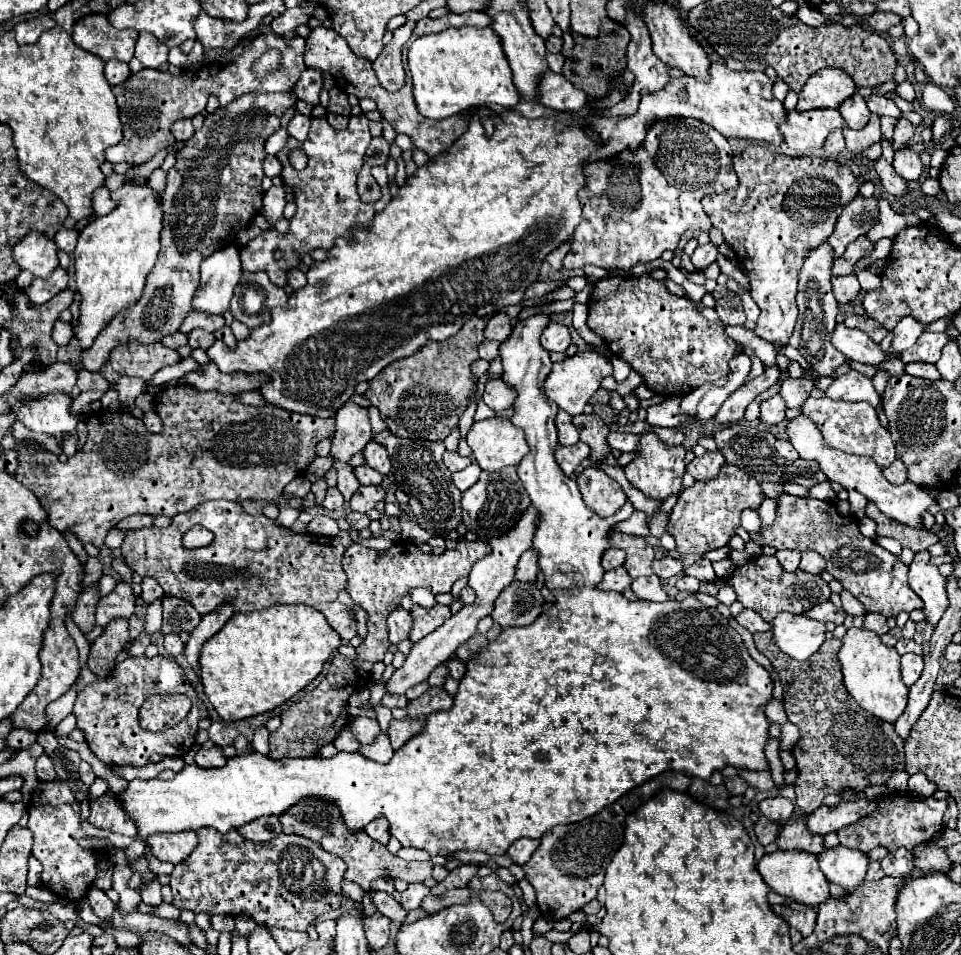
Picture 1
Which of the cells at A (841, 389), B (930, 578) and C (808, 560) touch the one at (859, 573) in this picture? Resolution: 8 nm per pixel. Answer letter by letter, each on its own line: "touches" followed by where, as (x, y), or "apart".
A: apart
B: touches (913, 589)
C: touches (817, 553)

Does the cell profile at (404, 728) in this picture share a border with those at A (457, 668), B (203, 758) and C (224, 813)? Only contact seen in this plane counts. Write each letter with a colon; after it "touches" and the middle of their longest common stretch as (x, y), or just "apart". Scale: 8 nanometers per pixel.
A: apart
B: apart
C: touches (413, 735)

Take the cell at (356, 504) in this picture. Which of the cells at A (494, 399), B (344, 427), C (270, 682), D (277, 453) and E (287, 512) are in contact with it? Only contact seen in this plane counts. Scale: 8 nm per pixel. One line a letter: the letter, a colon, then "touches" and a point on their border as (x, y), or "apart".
A: apart
B: apart
C: apart
D: apart
E: apart

